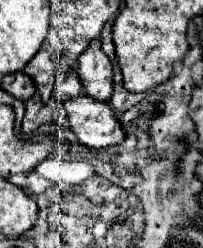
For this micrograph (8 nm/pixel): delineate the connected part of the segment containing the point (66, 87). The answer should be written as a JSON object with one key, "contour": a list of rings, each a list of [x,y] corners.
{"contour":[[[70,71],[68,79],[62,85],[58,85],[58,93],[66,99],[68,97],[78,97],[82,91],[84,91],[84,87],[80,87],[80,75],[76,75],[76,71]]]}

